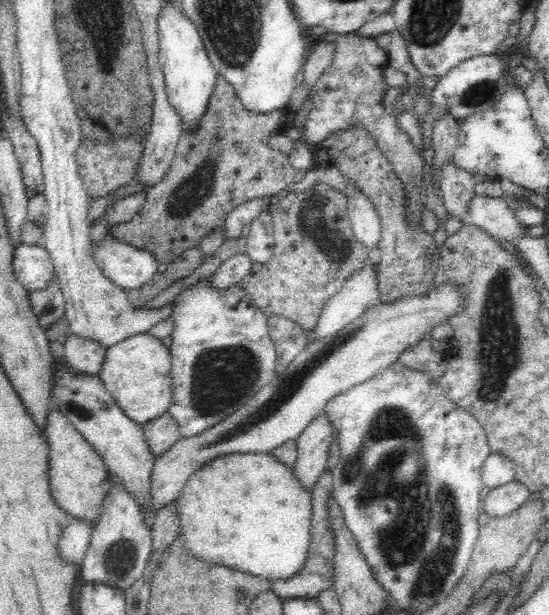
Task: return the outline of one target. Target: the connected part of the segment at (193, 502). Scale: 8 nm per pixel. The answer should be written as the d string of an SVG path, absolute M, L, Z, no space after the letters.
M272 453L218 456L192 475L176 500L182 521L179 529L181 539L194 557L252 573L268 583L294 577L307 560L311 544L311 489L306 489L296 478L294 469L284 465Z

